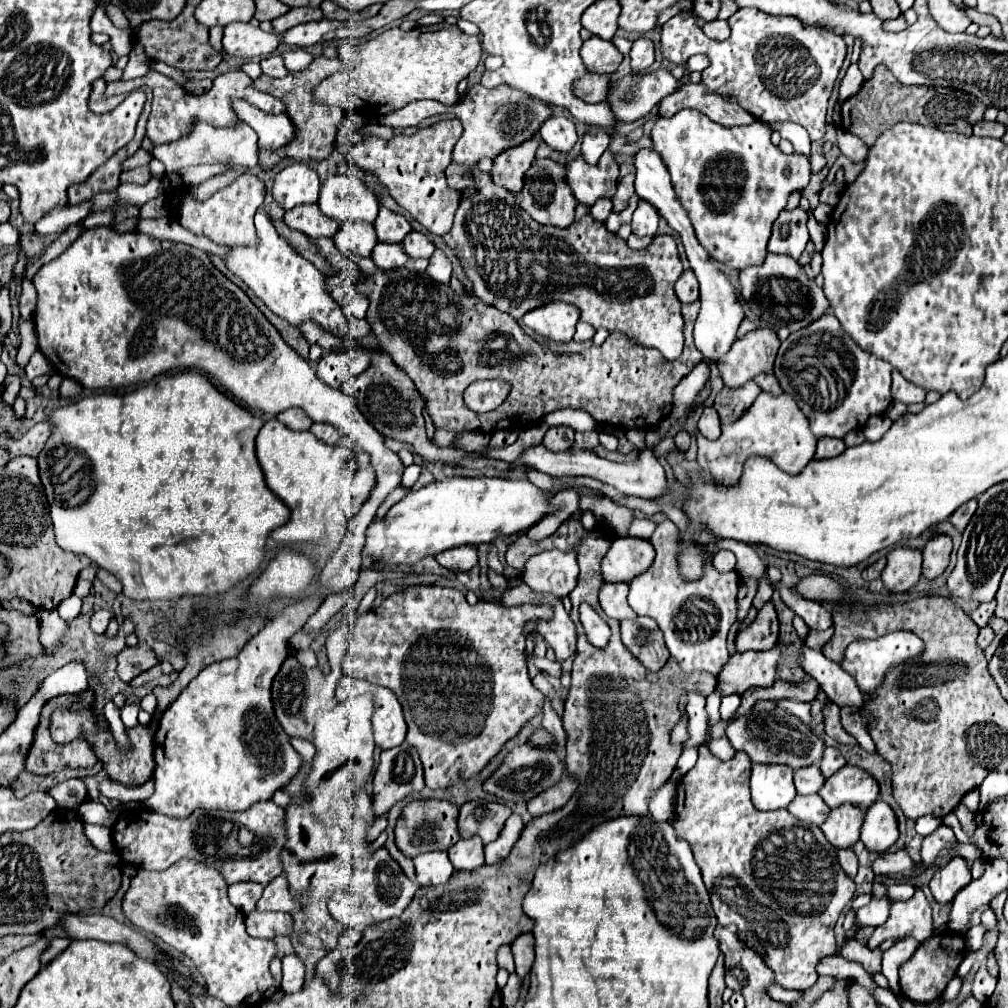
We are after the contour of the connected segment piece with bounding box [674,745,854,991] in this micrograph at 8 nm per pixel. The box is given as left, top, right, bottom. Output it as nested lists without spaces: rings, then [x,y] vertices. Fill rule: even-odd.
[[[702,745],[698,753],[700,757],[696,765],[678,783],[674,831],[680,839],[692,845],[718,923],[738,927],[738,937],[748,947],[756,949],[756,953],[764,955],[768,967],[776,973],[776,983],[786,989],[804,991],[818,979],[814,969],[816,963],[836,951],[834,925],[846,903],[854,897],[854,881],[838,865],[836,847],[828,843],[820,827],[812,827],[812,833],[788,833],[786,843],[778,843],[778,837],[768,841],[772,833],[796,827],[798,819],[788,809],[758,811],[752,805],[752,761],[744,751],[738,751],[730,761],[720,761],[706,745]]]

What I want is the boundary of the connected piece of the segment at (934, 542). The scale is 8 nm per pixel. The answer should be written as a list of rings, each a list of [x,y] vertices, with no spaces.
[[[934,535],[926,547],[922,549],[924,563],[922,563],[922,575],[926,579],[936,579],[944,573],[950,561],[952,553],[952,539],[948,535]]]

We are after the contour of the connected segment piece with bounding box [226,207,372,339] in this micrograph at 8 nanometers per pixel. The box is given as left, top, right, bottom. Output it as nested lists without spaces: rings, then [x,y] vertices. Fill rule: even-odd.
[[[260,207],[254,215],[254,225],[260,235],[258,247],[232,247],[230,255],[226,257],[226,265],[254,291],[256,297],[260,297],[268,305],[268,309],[272,309],[278,317],[282,317],[294,327],[300,327],[304,321],[314,321],[332,335],[338,335],[340,331],[342,335],[354,339],[362,339],[372,331],[366,319],[346,317],[346,313],[328,293],[326,275],[320,269],[316,269],[314,263],[304,259],[288,239],[278,235],[268,211]],[[352,321],[354,321],[354,331],[352,331]]]

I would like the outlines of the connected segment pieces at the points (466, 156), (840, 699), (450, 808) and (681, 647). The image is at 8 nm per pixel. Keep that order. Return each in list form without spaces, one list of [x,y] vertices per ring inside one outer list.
[[[474,85],[468,91],[466,99],[452,107],[452,113],[464,125],[464,133],[452,151],[452,163],[472,169],[478,165],[478,161],[482,157],[494,159],[496,153],[500,153],[502,149],[508,149],[508,147],[516,145],[518,141],[532,137],[532,133],[538,131],[542,121],[550,117],[550,107],[508,85],[500,85],[494,89]]]
[[[804,649],[804,659],[800,661],[804,671],[814,677],[828,699],[838,707],[854,707],[860,709],[864,705],[864,695],[856,689],[852,677],[834,661],[824,657],[822,651]]]
[[[418,799],[404,807],[396,823],[396,847],[410,859],[428,851],[448,851],[458,839],[458,807],[440,799]]]
[[[662,521],[650,537],[656,559],[650,569],[630,583],[628,605],[638,613],[658,621],[666,647],[678,665],[686,671],[708,671],[718,673],[720,665],[728,661],[728,633],[738,619],[738,587],[740,575],[736,571],[720,573],[712,559],[712,551],[704,545],[704,575],[696,581],[686,581],[680,575],[680,529],[670,521]]]

